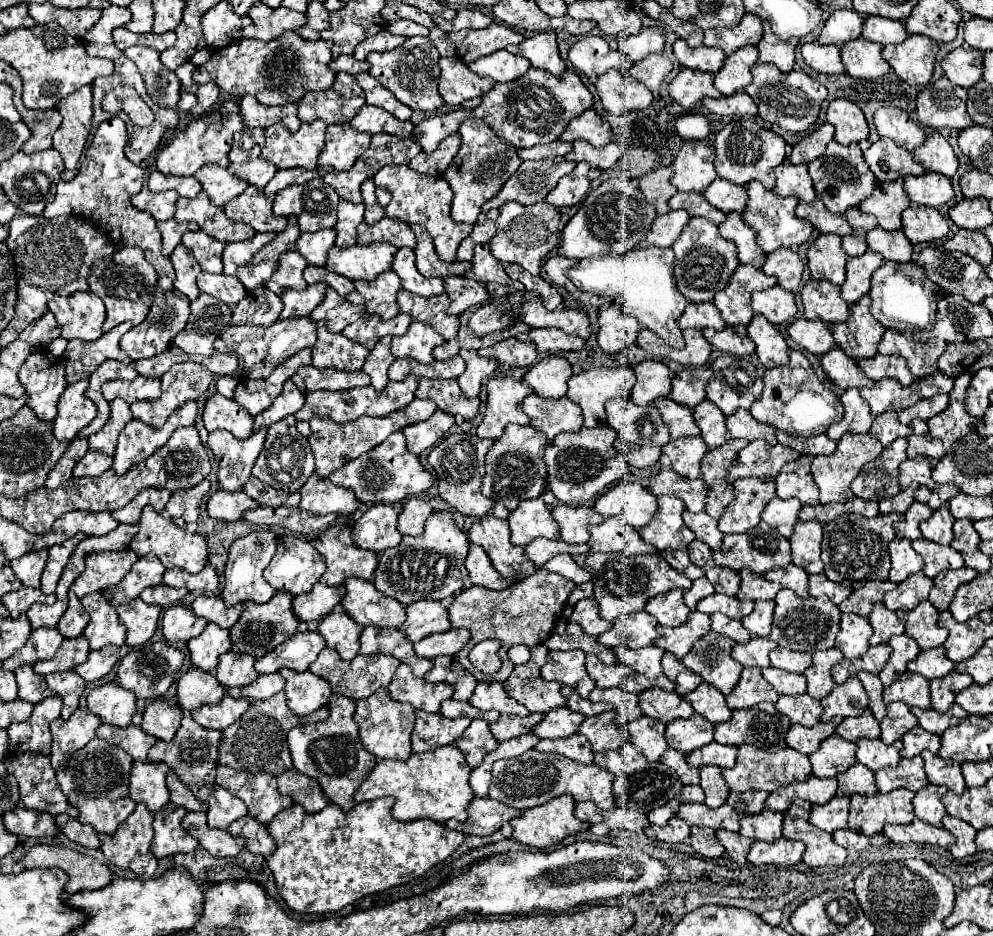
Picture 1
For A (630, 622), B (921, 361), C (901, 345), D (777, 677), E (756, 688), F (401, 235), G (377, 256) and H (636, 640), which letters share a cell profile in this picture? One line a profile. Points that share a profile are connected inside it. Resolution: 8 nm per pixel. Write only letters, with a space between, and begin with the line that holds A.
A H
B C
D
E
F
G

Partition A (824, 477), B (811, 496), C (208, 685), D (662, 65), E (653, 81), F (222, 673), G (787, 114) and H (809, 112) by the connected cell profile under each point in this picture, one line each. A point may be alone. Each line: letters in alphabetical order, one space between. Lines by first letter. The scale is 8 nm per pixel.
A
B
C
D E
F
G H

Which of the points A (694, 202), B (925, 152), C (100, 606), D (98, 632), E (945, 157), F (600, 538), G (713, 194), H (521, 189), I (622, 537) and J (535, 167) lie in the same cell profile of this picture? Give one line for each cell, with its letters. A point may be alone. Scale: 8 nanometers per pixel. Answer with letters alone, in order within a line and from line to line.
A
B E
C D
F I
G
H J

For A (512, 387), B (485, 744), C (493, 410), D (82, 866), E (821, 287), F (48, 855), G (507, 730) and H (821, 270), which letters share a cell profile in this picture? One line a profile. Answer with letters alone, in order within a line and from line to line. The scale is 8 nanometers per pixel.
A C
B
D F
E
G
H

